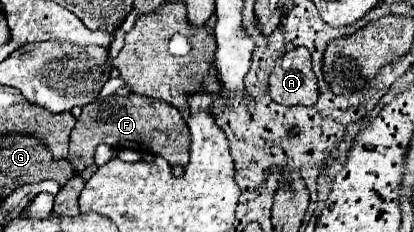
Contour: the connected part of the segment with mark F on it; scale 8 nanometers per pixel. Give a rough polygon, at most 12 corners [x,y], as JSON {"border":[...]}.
{"border":[[126,89],[82,107],[70,153],[100,143],[188,165],[188,127],[166,101]]}

